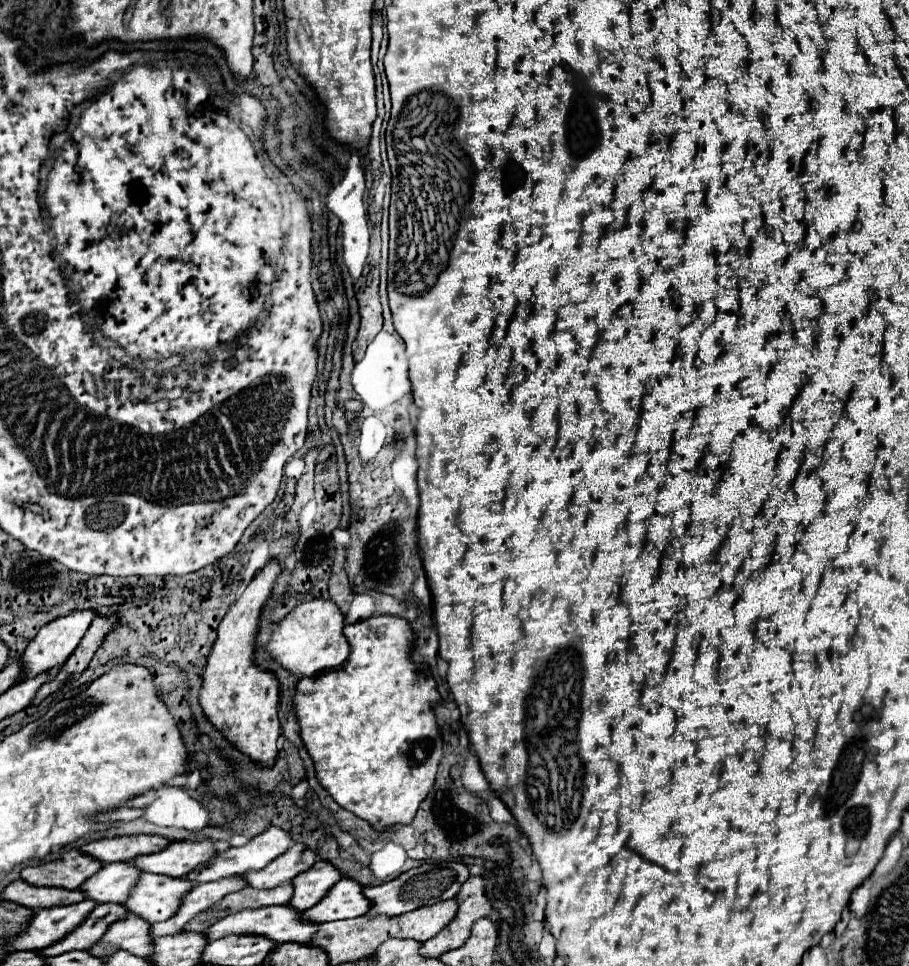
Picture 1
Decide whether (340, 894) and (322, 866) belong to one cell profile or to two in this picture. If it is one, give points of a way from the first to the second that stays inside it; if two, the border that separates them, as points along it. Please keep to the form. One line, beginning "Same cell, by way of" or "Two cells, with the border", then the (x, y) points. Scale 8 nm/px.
Two cells, with the border (303, 913), (312, 908), (312, 906), (316, 906), (334, 887), (334, 884), (343, 877)

